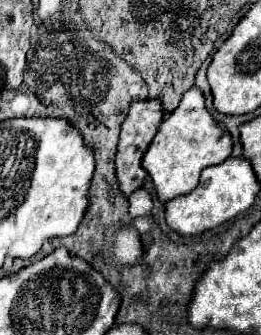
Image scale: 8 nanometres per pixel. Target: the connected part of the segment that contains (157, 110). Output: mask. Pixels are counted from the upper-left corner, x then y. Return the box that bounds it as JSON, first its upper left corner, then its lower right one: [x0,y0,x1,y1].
[115,101,163,197]

